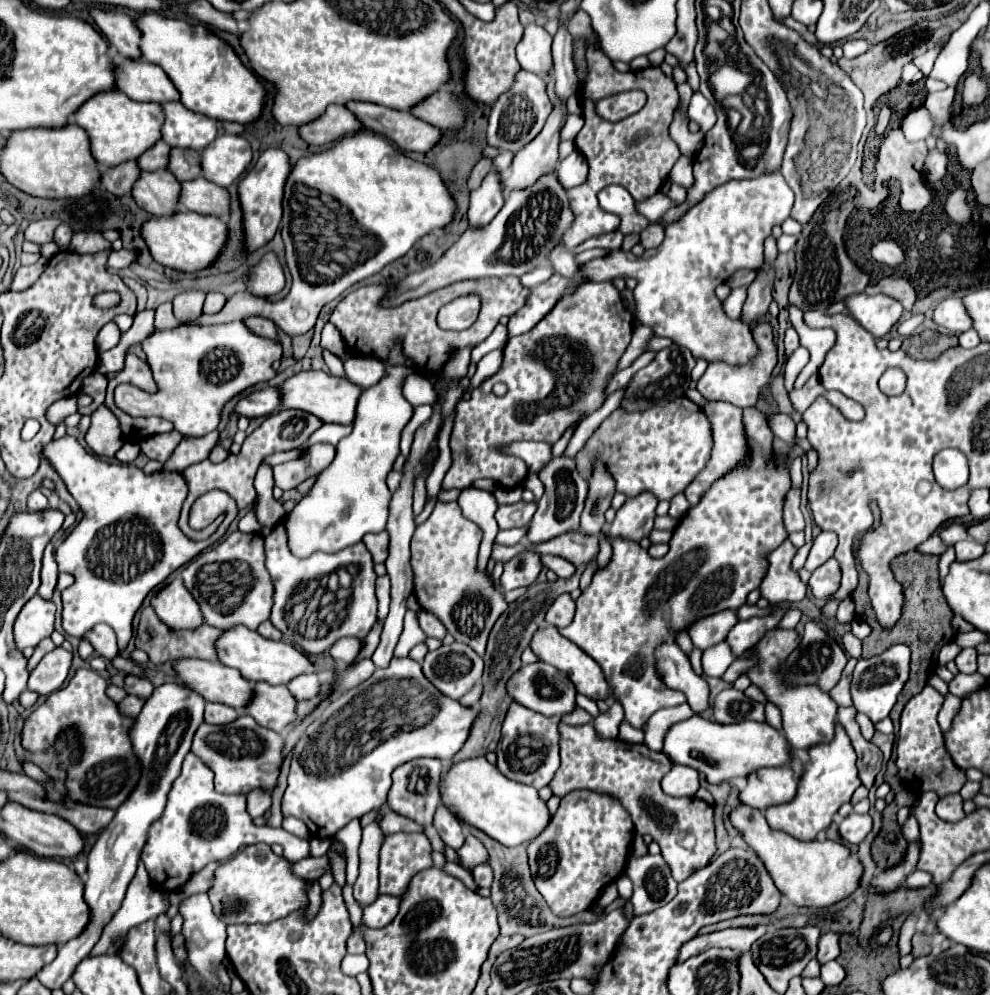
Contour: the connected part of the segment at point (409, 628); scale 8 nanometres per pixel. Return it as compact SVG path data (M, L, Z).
M407 610L404 617L403 631L394 650L394 656L407 657L412 647L424 642L426 635L419 627L415 612Z

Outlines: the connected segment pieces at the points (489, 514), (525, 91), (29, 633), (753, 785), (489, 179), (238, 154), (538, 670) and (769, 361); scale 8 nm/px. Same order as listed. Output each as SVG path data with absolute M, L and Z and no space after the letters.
M466 487L466 489L462 489L462 493L458 497L458 505L462 507L464 517L468 517L470 521L474 521L476 525L480 525L484 529L484 539L480 545L480 571L484 571L488 565L488 557L492 553L494 537L498 533L498 523L494 519L494 513L498 509L496 497L492 491Z
M520 69L516 73L512 87L506 93L502 93L492 105L492 113L488 119L488 145L500 151L516 153L542 131L550 113L552 113L552 103L546 95L546 81L534 73Z
M34 595L22 607L14 623L16 647L23 651L28 645L36 647L44 637L50 637L54 631L54 613L56 607L52 601Z
M790 767L762 769L748 777L746 787L740 791L740 801L754 809L766 811L772 805L790 803L796 795L796 789L798 783Z
M490 171L482 185L470 193L468 221L470 225L484 225L494 219L494 215L504 205L504 187L498 171Z
M220 135L202 151L202 173L220 187L230 187L252 163L252 149L244 137Z
M544 661L524 665L518 673L514 673L514 677L508 681L508 693L520 705L524 705L528 709L534 709L534 711L538 711L542 715L548 715L548 717L566 715L568 711L574 711L574 707L576 707L574 683L568 679L568 675L564 675L562 671L558 671L556 667L552 667Z
M762 321L756 323L752 327L752 333L754 333L754 341L760 347L760 355L756 359L752 359L744 367L730 367L730 365L724 365L724 363L712 363L698 381L698 391L706 399L728 401L728 403L734 403L736 407L742 407L742 409L756 405L758 393L770 381L770 373L772 373L772 369L776 365L776 345L772 341L772 327L768 323L762 323Z

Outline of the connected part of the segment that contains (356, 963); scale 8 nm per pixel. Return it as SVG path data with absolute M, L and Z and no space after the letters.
M346 955L342 959L342 971L352 977L366 973L368 971L368 957L366 955Z

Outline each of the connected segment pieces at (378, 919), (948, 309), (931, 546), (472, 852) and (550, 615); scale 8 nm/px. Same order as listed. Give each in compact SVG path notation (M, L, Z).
M378 895L378 899L364 909L364 923L368 923L368 927L372 929L386 927L396 917L398 903L400 899L396 899L394 895Z
M944 299L934 311L934 321L956 335L972 329L972 319L968 319L962 299Z
M934 533L926 543L920 544L916 551L920 553L936 553L936 555L940 555L940 553L944 553L946 549L948 549L948 545L944 545L944 541L938 541L940 539L940 535L938 533Z
M468 835L466 841L464 841L464 847L460 847L460 851L456 851L456 853L458 853L460 867L464 867L468 871L472 871L478 865L486 865L488 863L486 847L474 835Z
M564 593L548 609L546 621L560 629L560 627L568 627L572 623L574 615L576 615L576 603L574 603L574 599L568 593Z

